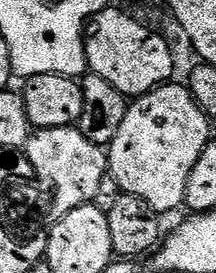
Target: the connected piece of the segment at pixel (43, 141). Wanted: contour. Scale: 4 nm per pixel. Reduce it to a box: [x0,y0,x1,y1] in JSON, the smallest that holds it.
[26,127,109,220]

